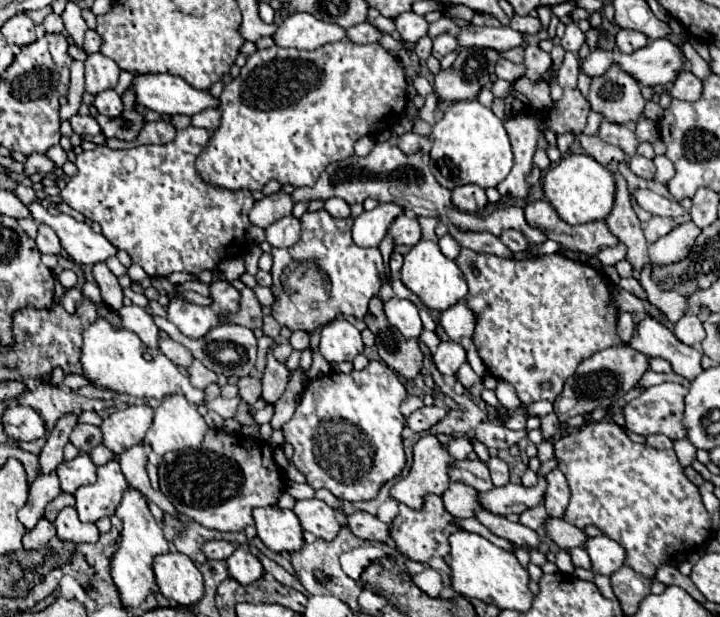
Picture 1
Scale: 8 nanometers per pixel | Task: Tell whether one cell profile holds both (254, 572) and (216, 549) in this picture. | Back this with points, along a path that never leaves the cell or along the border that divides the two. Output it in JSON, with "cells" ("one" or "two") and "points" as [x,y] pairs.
{"cells":"two","points":[[226,561],[232,555],[232,552],[234,552],[234,550],[237,550],[242,546]]}

